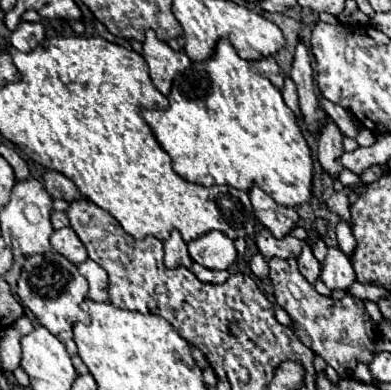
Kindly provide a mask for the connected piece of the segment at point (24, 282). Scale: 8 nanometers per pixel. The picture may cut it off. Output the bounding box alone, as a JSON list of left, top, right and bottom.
[17,253,91,335]

